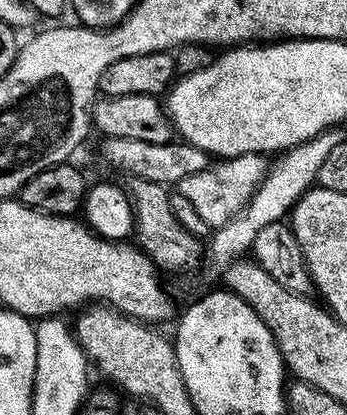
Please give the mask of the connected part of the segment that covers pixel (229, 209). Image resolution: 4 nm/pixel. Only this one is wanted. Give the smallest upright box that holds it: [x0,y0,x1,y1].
[176,153,267,230]

